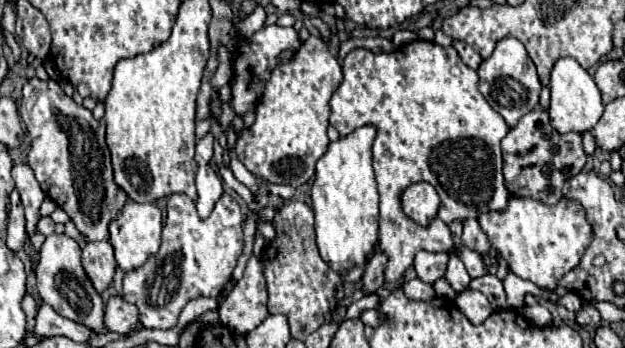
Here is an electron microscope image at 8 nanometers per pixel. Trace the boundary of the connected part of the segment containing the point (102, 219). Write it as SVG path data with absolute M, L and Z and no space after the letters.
M39 78L25 84L19 112L31 136L29 166L43 192L69 214L83 238L89 242L107 240L107 226L127 202L127 194L113 180L111 154L105 144L105 122L95 120L85 106L75 104L53 80L43 82Z

